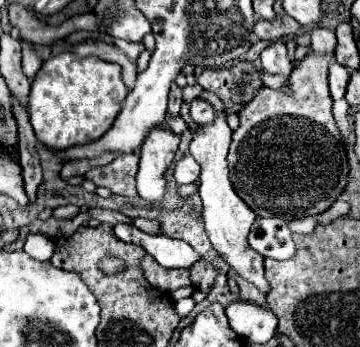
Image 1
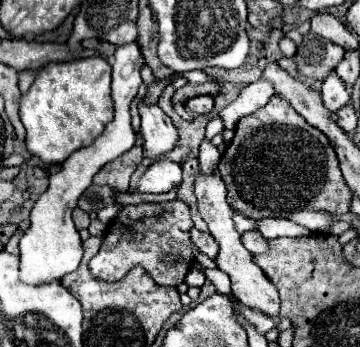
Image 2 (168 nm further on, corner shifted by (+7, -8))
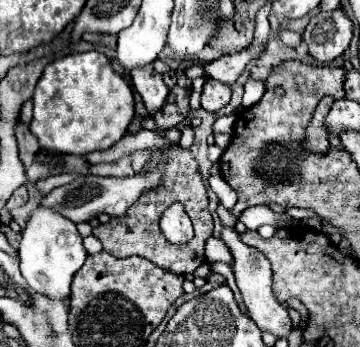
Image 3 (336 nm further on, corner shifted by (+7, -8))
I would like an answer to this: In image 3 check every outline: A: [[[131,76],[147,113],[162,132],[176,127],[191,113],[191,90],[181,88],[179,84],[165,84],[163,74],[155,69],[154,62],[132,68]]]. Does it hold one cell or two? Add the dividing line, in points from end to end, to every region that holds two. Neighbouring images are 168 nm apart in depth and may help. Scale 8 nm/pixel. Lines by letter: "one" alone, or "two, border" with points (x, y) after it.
A: two, border (170, 86), (161, 108), (150, 115)

